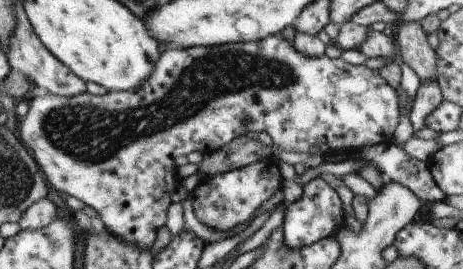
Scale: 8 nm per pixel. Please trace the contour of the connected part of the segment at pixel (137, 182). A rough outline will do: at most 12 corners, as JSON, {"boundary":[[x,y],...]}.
{"boundary":[[281,34],[166,49],[137,90],[35,92],[49,183],[150,250],[176,157],[391,143],[377,69]]}

